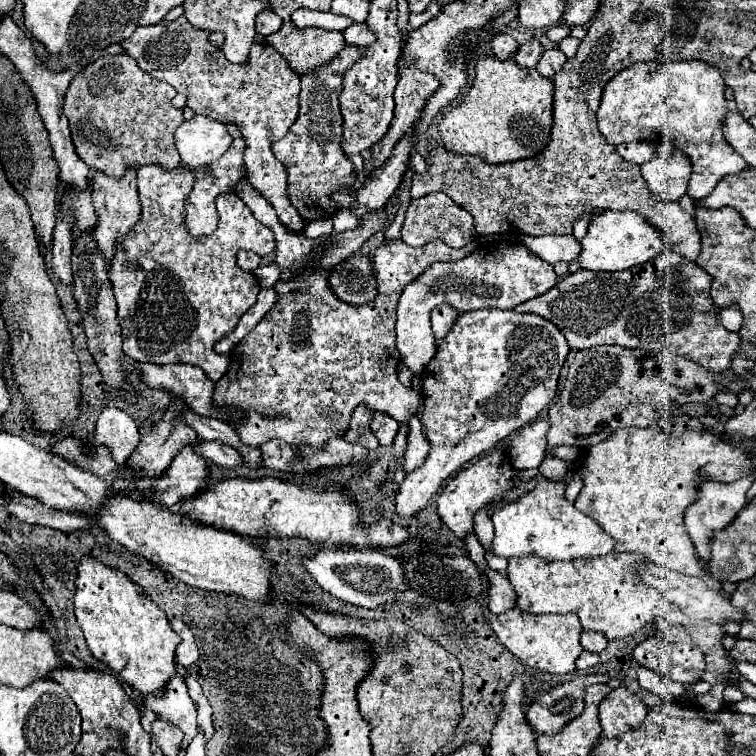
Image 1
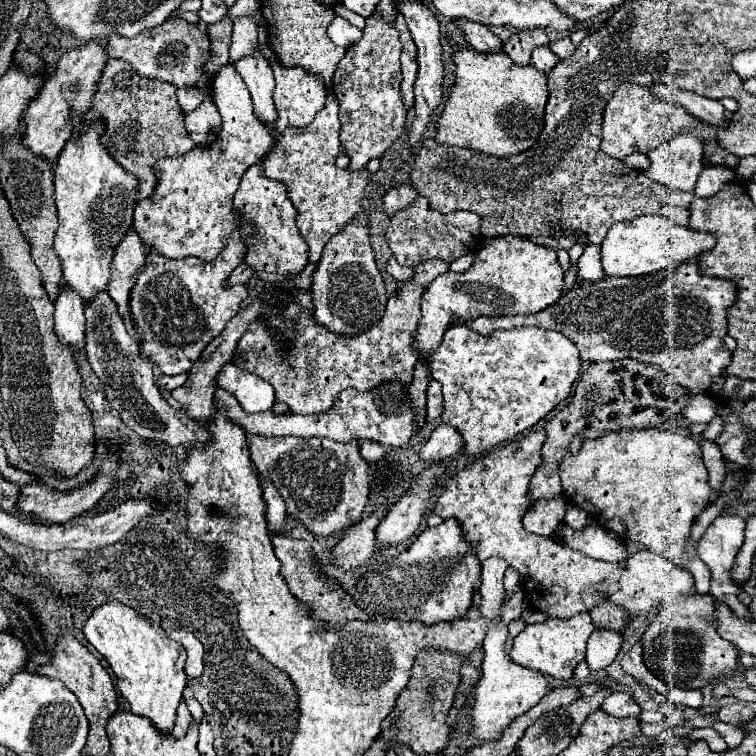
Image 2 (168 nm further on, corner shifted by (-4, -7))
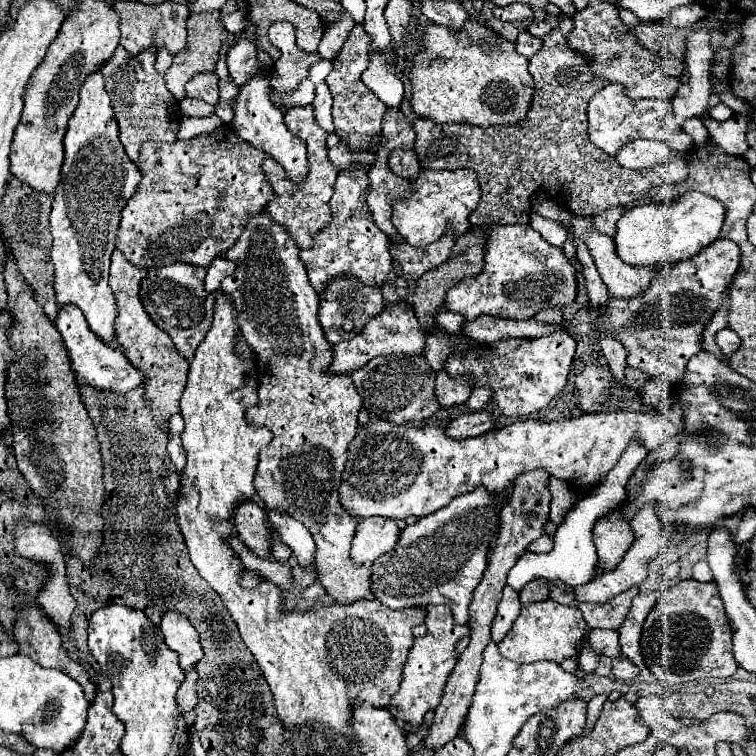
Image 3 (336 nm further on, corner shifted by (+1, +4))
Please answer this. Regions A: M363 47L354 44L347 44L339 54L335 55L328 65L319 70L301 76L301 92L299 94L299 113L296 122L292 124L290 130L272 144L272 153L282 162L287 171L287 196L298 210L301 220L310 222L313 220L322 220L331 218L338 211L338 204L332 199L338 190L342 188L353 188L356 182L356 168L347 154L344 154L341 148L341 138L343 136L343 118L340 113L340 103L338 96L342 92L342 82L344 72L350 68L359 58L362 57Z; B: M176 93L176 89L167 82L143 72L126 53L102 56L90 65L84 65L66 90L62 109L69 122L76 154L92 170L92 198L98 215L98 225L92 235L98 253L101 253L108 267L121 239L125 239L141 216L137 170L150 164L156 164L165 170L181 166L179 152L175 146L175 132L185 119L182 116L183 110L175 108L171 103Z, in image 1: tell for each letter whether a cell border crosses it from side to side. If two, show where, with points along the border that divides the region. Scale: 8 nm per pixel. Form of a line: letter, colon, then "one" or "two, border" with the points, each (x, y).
A: one
B: two, border (92, 171), (98, 169), (115, 178), (121, 177), (130, 168), (136, 171)

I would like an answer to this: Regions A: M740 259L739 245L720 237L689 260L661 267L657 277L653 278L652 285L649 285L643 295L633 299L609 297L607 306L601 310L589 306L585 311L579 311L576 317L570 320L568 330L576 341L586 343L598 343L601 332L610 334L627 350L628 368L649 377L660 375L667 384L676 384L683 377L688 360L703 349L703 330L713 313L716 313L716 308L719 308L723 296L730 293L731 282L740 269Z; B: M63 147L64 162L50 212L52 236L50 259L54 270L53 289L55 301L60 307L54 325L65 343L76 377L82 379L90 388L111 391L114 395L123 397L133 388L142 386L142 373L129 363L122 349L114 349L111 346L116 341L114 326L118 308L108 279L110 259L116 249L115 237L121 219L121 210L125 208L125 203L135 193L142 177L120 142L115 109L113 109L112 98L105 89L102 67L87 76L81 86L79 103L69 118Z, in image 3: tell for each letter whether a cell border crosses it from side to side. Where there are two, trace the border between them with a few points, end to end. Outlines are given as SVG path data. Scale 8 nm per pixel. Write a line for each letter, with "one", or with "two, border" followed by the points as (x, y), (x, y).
A: one
B: two, border (60, 307), (75, 306), (84, 316), (85, 323), (89, 329), (101, 341), (110, 346)

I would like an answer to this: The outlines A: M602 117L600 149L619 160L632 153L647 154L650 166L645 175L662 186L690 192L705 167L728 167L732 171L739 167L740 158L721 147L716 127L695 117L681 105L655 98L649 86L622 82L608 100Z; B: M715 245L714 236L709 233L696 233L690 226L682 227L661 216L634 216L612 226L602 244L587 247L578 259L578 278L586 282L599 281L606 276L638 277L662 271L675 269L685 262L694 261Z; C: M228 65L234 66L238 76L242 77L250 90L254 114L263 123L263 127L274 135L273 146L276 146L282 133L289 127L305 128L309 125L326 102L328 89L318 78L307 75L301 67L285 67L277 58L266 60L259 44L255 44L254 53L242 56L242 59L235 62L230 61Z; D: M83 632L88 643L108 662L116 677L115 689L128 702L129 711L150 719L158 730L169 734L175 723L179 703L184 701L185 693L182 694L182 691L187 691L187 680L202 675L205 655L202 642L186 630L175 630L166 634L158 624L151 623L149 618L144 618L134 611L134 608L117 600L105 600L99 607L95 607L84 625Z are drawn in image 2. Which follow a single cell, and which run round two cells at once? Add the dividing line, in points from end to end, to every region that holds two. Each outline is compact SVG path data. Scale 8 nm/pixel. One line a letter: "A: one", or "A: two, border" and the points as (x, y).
A: two, border (647, 154), (669, 137), (682, 130), (692, 129), (697, 132), (701, 142), (705, 166)
B: two, border (599, 245), (599, 262), (606, 275)
C: two, border (270, 61), (268, 64), (274, 79), (272, 101), (276, 117), (273, 121), (263, 123)
D: two, border (169, 634), (185, 650), (186, 657), (183, 670), (188, 678)

